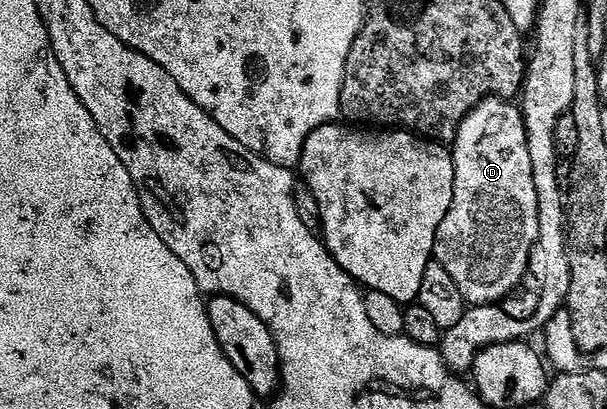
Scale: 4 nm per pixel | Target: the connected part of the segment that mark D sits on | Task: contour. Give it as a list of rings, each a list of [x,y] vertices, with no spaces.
[[[488,97],[461,123],[453,142],[455,178],[449,215],[437,227],[434,260],[449,271],[468,306],[502,302],[524,284],[533,247],[539,238],[537,187],[533,187],[533,163],[529,163],[529,143],[518,104],[501,97]]]

